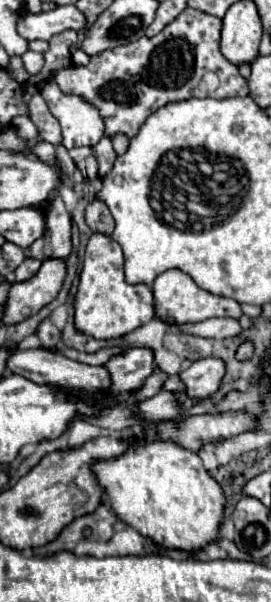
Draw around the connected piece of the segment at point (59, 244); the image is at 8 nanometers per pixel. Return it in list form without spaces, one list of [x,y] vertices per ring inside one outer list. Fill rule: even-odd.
[[[58,190],[52,192],[52,196],[48,196],[46,224],[48,224],[50,244],[54,248],[54,258],[68,258],[68,254],[72,250],[72,240],[70,240],[72,218],[70,218]]]

